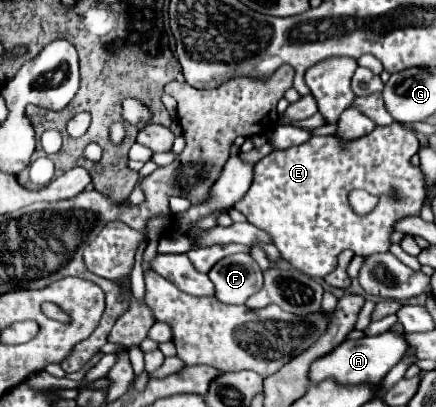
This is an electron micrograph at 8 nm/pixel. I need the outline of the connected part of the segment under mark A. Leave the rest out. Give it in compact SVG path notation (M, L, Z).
M391 330L383 332L379 336L365 336L361 340L345 340L331 354L327 354L327 356L323 356L311 364L309 378L311 378L311 382L335 378L341 384L363 384L363 382L377 384L401 360L407 346L409 344L405 340L405 334L393 334Z

